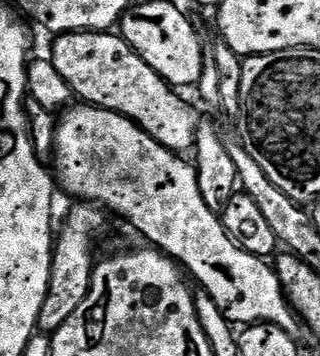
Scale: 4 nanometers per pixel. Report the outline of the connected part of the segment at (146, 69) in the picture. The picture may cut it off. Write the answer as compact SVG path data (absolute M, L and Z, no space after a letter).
M66 32L58 35L49 62L82 102L125 114L151 138L172 152L185 154L196 145L199 115L182 93L166 83L115 32Z

